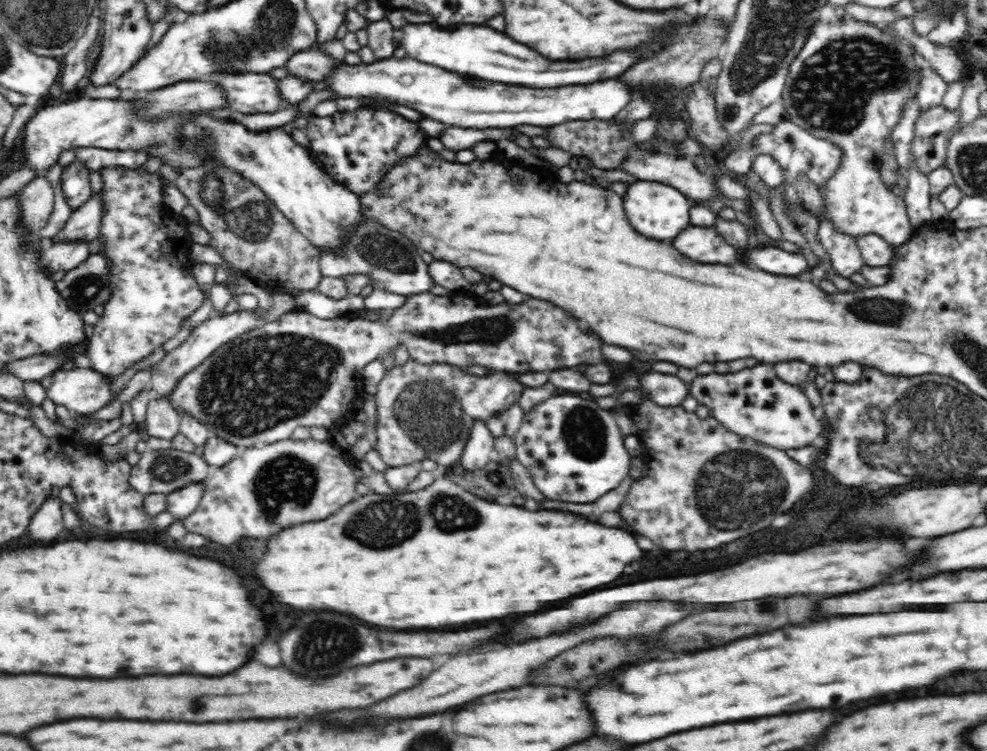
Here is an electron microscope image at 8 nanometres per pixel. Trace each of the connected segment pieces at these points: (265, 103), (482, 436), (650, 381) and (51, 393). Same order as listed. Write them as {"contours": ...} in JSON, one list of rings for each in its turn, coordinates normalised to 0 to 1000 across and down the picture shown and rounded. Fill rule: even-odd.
{"contours":[[[[251,97],[245,100],[219,100],[215,111],[221,111],[227,119],[231,140],[239,140],[239,146],[245,152],[270,149],[276,152],[287,140],[284,108],[274,101],[274,97]]],[[[491,562],[480,563],[465,617],[468,615],[467,619],[476,628],[490,623],[502,611],[501,587]]],[[[655,495],[647,509],[651,527],[672,542],[687,541],[698,525],[698,513],[688,499]]],[[[70,489],[56,493],[54,497],[43,503],[41,509],[47,521],[47,527],[51,530],[51,533],[54,533],[57,539],[67,541],[67,543],[73,550],[88,553],[101,546],[101,543],[118,531],[119,527],[112,526],[111,509],[113,505],[114,502],[109,506],[106,499],[100,498],[100,495],[97,495],[93,490]]]]}

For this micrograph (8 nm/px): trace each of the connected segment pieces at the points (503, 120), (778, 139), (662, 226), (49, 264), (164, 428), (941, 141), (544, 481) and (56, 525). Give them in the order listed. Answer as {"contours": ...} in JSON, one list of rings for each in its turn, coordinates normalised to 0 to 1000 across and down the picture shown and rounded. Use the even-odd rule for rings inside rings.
{"contours":[[[[398,75],[382,79],[375,85],[347,84],[328,109],[330,119],[340,123],[342,130],[357,128],[388,132],[413,141],[452,168],[481,173],[513,172],[525,166],[555,170],[581,160],[622,158],[632,140],[640,136],[635,116],[624,104],[593,113],[545,120],[529,113],[469,104],[464,97],[413,75],[406,79]]],[[[791,160],[780,176],[767,181],[763,192],[770,206],[777,205],[788,216],[795,229],[795,237],[803,245],[809,236],[816,233],[821,242],[827,245],[827,249],[835,246],[850,222],[851,200],[846,192],[841,190],[840,186],[822,181],[817,173],[800,161]]],[[[646,240],[637,245],[631,258],[634,289],[650,313],[663,320],[680,320],[700,300],[698,280],[700,268],[682,246],[667,241]]],[[[46,316],[43,346],[51,368],[55,369],[59,361],[67,362],[83,352],[92,340],[89,324],[81,318],[51,324],[51,316]]],[[[156,525],[149,541],[148,573],[151,581],[174,586],[182,577],[182,555],[168,529]]],[[[954,140],[934,148],[927,165],[924,186],[926,214],[932,229],[939,233],[956,221],[960,180],[973,162],[973,145],[958,145]]],[[[566,526],[544,537],[536,549],[531,551],[525,575],[520,581],[523,599],[522,611],[529,617],[546,658],[557,666],[569,668],[602,668],[608,660],[626,650],[630,639],[638,628],[641,609],[633,595],[633,579],[628,574],[619,546],[610,546],[602,531],[592,533],[586,526]]],[[[51,659],[34,683],[27,706],[30,714],[41,722],[53,722],[65,706],[63,664]]]]}

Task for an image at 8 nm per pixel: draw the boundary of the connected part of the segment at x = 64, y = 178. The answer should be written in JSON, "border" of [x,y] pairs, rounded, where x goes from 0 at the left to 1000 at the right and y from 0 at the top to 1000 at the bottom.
{"border":[[[75,212],[62,230],[63,256],[71,278],[80,278],[94,258],[91,229],[81,213]]]}

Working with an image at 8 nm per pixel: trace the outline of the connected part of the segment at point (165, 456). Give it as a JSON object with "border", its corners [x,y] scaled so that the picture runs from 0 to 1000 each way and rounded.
{"border":[[[148,597],[148,599],[141,607],[141,615],[133,622],[131,643],[136,652],[139,652],[142,658],[170,658],[186,650],[193,643],[205,643],[209,639],[211,631],[211,617],[206,613],[204,603],[191,603],[178,597],[172,597],[168,599],[155,599]]]}

